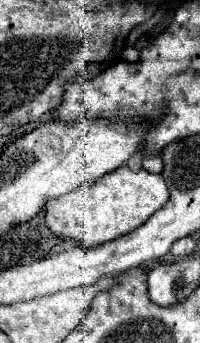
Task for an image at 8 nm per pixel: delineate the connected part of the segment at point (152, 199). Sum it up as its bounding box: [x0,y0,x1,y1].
[44,166,168,248]

